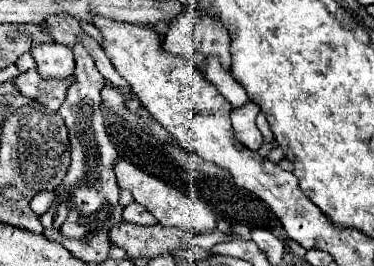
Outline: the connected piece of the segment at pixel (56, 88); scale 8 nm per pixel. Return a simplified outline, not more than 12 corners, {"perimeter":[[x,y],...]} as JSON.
{"perimeter":[[33,70],[17,78],[25,96],[59,110],[73,82],[43,80]]}

